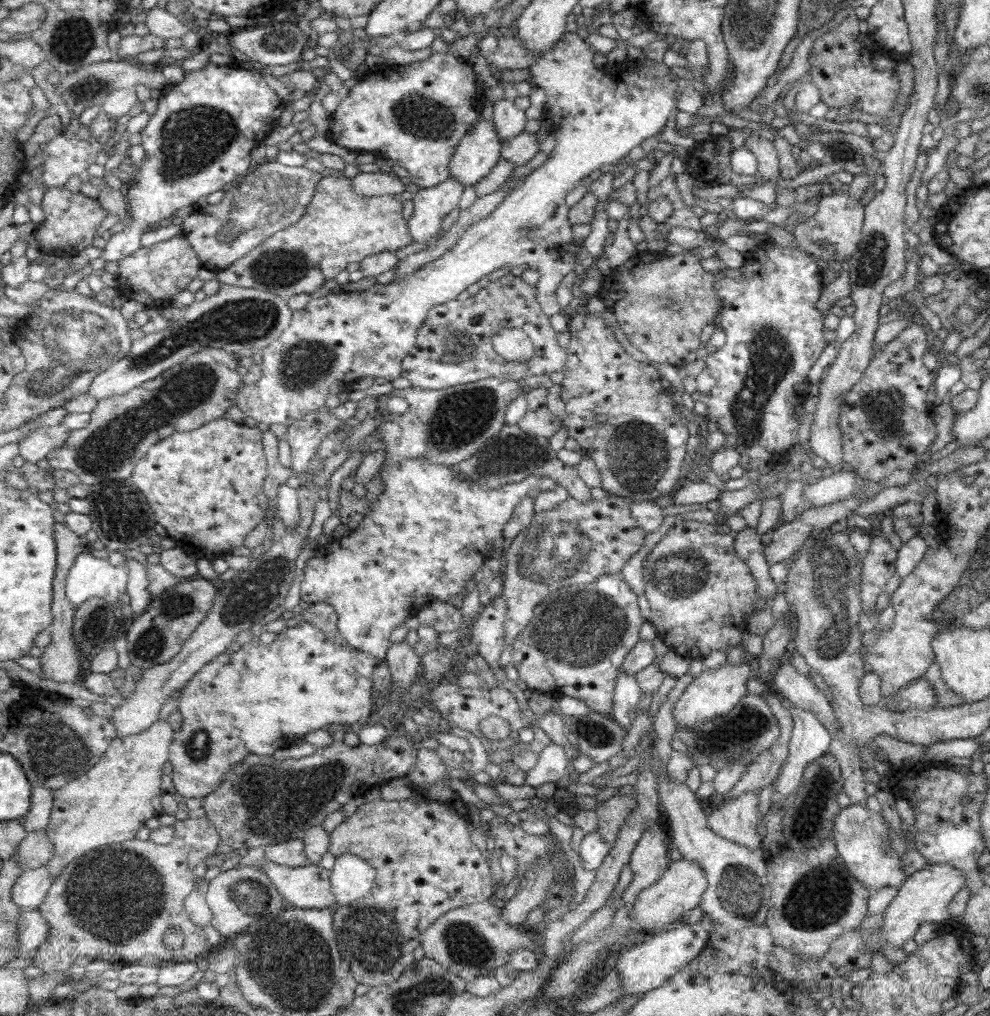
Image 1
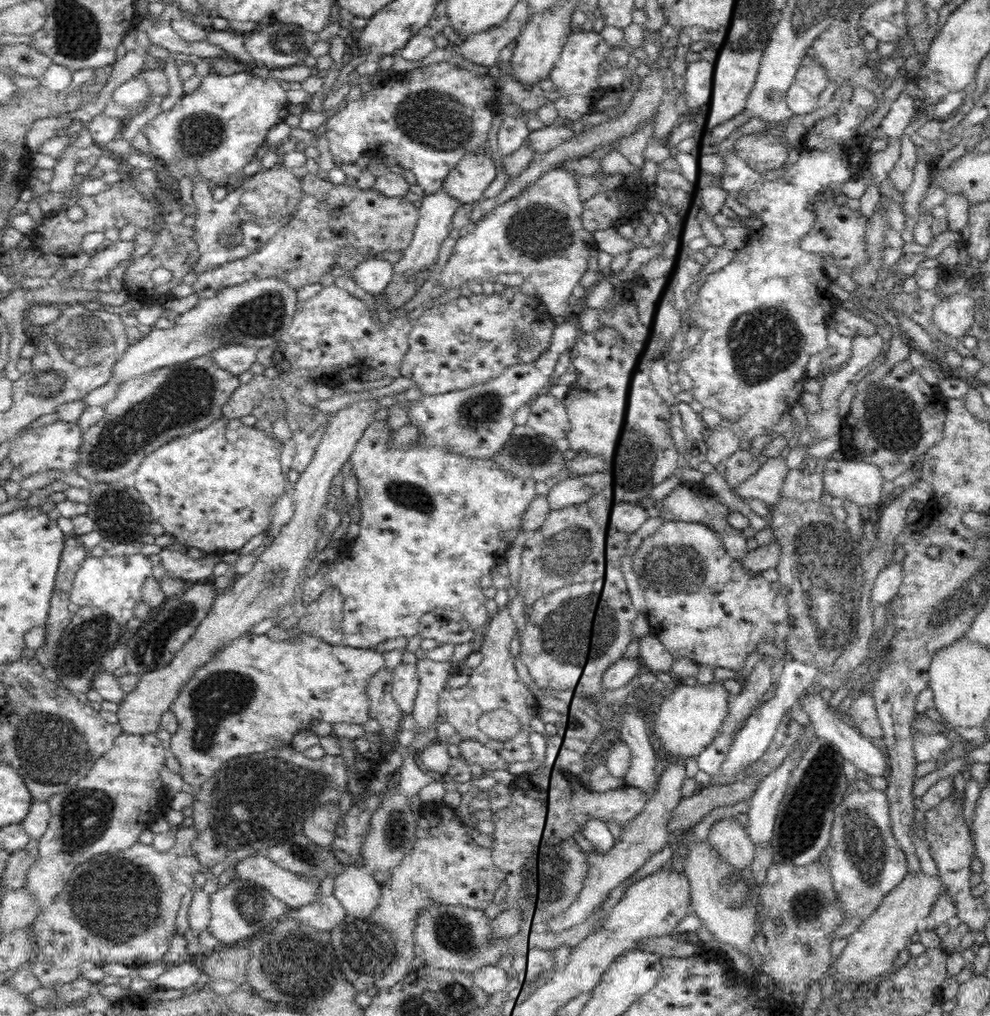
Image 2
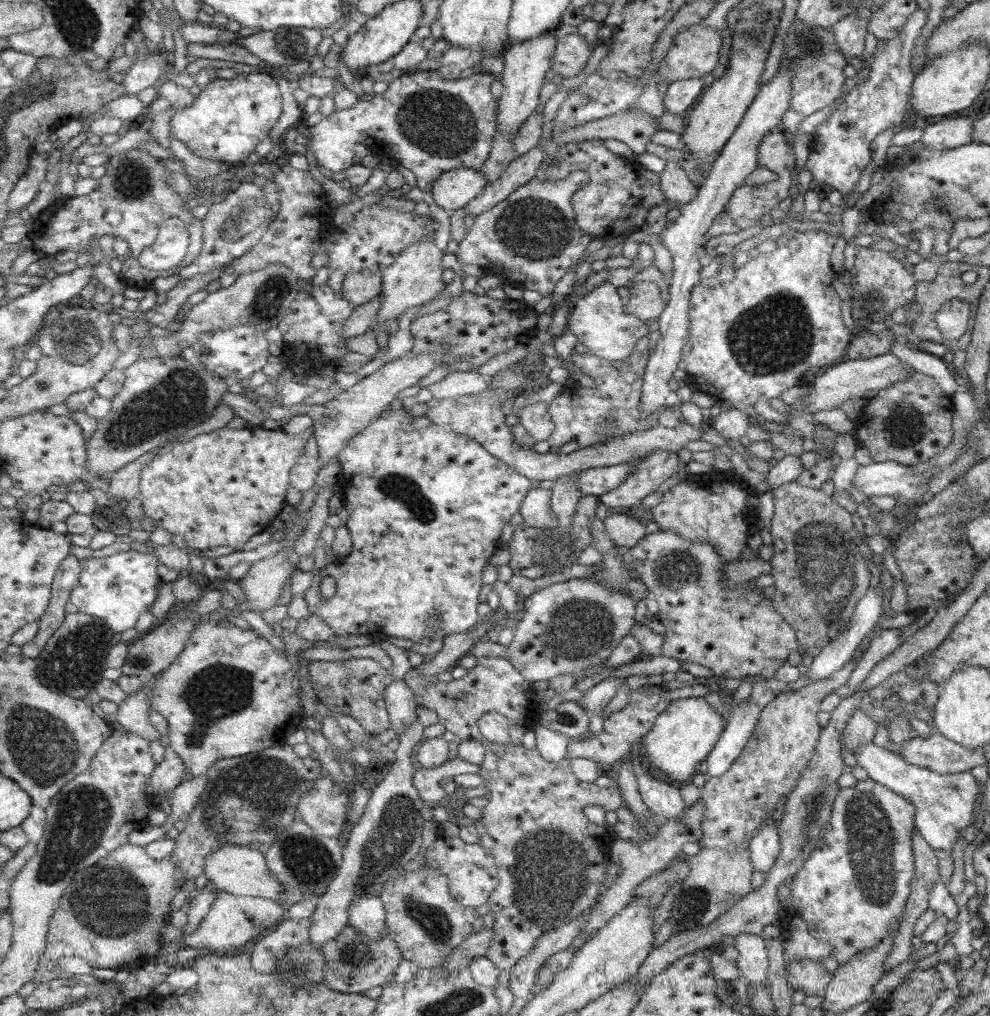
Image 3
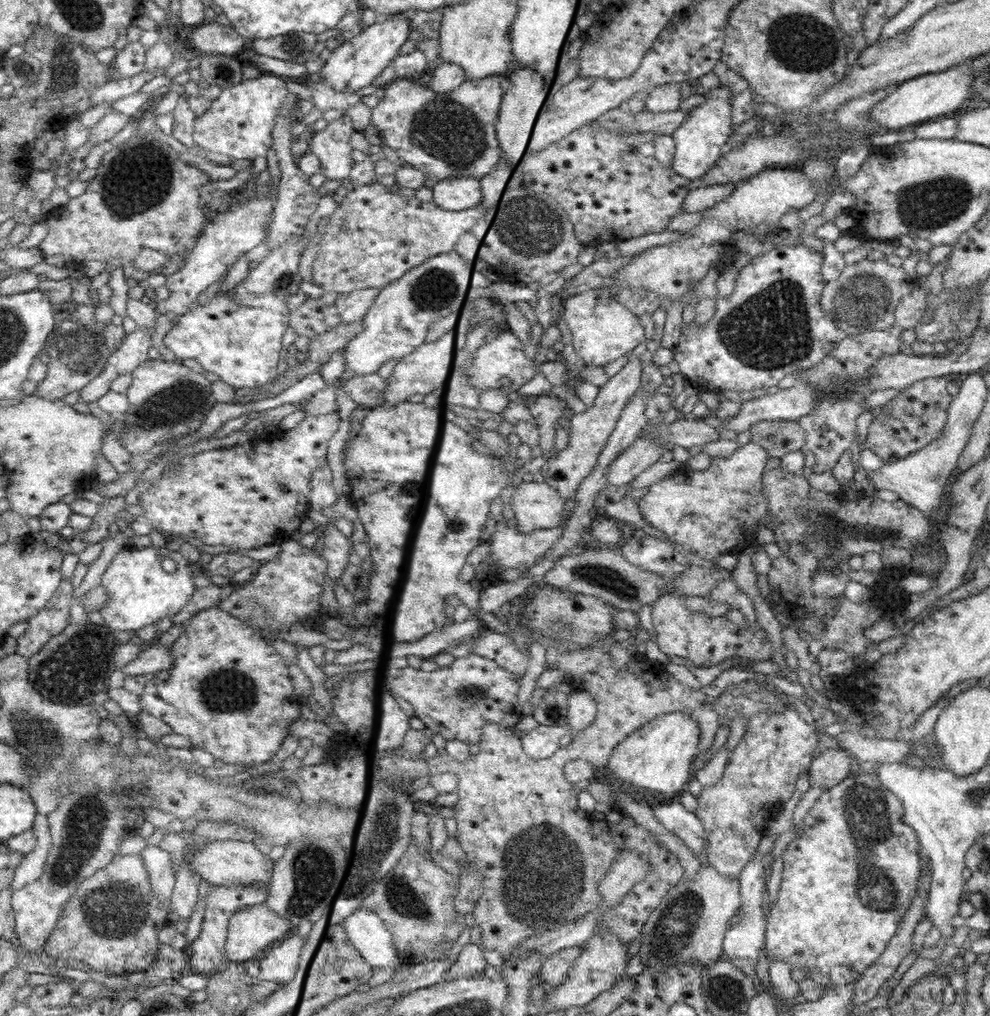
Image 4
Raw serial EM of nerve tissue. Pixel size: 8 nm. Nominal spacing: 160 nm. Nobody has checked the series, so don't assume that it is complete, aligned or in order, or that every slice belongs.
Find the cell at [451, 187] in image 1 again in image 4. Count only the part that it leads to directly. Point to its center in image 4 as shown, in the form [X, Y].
[399, 324]

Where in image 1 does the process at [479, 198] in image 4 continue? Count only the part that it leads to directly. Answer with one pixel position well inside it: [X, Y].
[478, 153]

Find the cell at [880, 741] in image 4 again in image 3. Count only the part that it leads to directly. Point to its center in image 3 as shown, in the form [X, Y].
[938, 753]

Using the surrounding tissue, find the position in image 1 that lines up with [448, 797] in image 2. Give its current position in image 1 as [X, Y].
[445, 796]

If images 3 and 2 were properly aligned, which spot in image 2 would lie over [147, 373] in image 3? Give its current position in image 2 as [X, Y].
[150, 374]

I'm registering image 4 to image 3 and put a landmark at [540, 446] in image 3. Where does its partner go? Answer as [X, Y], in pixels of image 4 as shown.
[530, 443]

